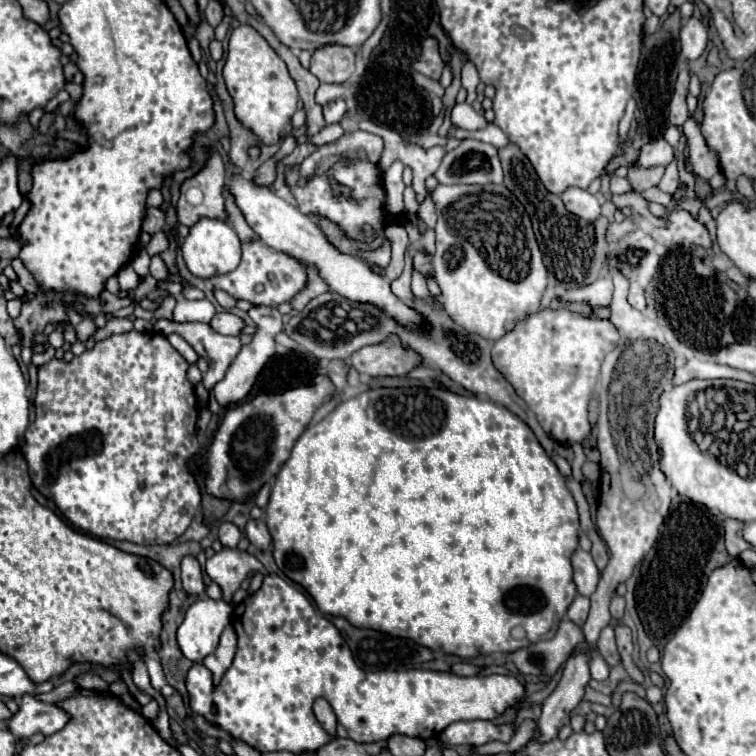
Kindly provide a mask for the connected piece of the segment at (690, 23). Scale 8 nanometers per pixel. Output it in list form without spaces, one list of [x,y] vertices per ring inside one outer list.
[[[690,17],[679,33],[680,54],[690,61],[698,59],[708,43],[708,33],[706,27],[702,25],[700,19]]]

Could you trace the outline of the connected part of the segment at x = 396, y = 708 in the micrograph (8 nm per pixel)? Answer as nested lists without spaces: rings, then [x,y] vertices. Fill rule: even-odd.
[[[266,575],[262,587],[248,595],[232,611],[232,625],[238,635],[238,649],[230,669],[222,675],[220,685],[212,687],[212,673],[202,663],[194,663],[186,675],[186,691],[194,715],[202,715],[212,727],[226,731],[232,739],[244,741],[260,753],[268,751],[290,751],[290,753],[314,753],[326,745],[332,737],[322,729],[314,717],[312,703],[324,697],[336,713],[336,737],[352,739],[356,743],[376,743],[390,735],[408,735],[422,741],[438,737],[444,727],[454,721],[470,719],[494,719],[504,713],[516,699],[524,697],[524,685],[510,675],[478,675],[460,677],[454,673],[408,669],[408,671],[362,671],[350,653],[350,647],[342,639],[340,631],[326,619],[320,617],[312,603],[298,587],[290,585],[278,575]],[[210,705],[218,707],[218,715],[210,713]]]

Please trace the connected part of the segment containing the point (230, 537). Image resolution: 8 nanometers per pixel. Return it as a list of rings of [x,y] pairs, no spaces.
[[[224,523],[224,525],[220,525],[218,541],[220,541],[224,547],[234,549],[234,547],[238,545],[240,537],[242,537],[242,533],[240,533],[240,529],[238,529],[236,525],[232,525],[232,523]]]

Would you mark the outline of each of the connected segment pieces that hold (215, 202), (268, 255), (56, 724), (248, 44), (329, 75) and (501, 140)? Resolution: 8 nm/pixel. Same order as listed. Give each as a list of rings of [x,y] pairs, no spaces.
[[[214,149],[208,155],[206,165],[180,185],[178,221],[186,227],[200,217],[226,219],[224,211],[224,161]]]
[[[252,239],[242,243],[240,265],[230,273],[208,277],[208,283],[212,283],[214,289],[226,291],[234,299],[244,299],[244,301],[250,301],[252,305],[278,307],[280,303],[288,303],[294,295],[298,295],[306,287],[308,271],[306,271],[306,265],[294,259],[292,255],[264,245],[260,239]]]
[[[24,695],[22,709],[8,721],[8,731],[18,739],[30,737],[38,731],[44,735],[52,735],[60,731],[66,723],[68,723],[66,711],[62,711],[56,705],[42,703],[32,695]]]
[[[240,25],[232,31],[222,77],[230,97],[234,99],[236,119],[250,129],[262,145],[280,143],[288,133],[292,133],[292,115],[298,107],[298,91],[288,75],[288,69],[284,67],[284,61],[254,27]]]
[[[326,45],[312,53],[310,73],[314,73],[320,83],[346,83],[354,75],[354,51],[342,45]]]
[[[488,123],[484,129],[478,129],[478,131],[468,131],[466,137],[472,137],[472,139],[478,139],[478,141],[484,141],[484,143],[490,143],[494,147],[506,147],[508,145],[508,137],[504,135],[504,131],[494,125],[494,123]]]

